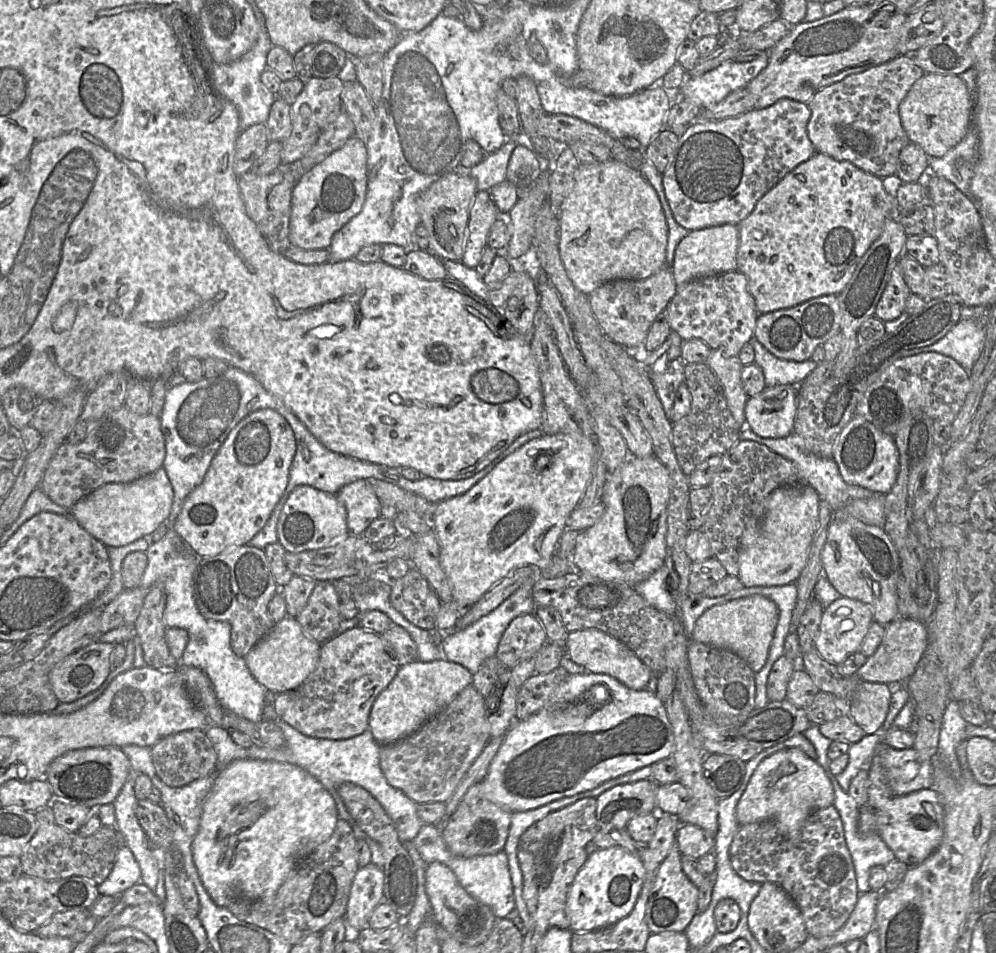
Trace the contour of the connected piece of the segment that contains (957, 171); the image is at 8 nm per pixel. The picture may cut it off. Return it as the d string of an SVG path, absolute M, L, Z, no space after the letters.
M970 126L965 136L941 157L928 157L928 172L917 182L924 183L928 174L943 177L953 183L963 194L971 196L970 181L978 158L978 138Z

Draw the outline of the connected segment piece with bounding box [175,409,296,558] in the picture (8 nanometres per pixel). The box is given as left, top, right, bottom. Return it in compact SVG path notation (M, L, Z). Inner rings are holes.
M259 409L242 418L216 452L203 481L185 499L175 522L177 534L200 558L247 545L281 499L295 451L294 432L275 410Z

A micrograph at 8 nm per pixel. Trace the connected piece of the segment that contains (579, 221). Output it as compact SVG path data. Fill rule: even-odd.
M611 158L608 161L594 164L580 164L574 174L572 188L563 201L559 222L559 254L565 271L573 285L583 294L589 296L601 284L612 280L644 280L655 274L666 265L666 246L668 239L668 227L664 212L652 185L646 180L638 169L635 169L621 161Z

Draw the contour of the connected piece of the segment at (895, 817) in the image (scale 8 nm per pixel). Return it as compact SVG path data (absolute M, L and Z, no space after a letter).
M922 789L908 795L893 797L874 810L878 834L895 857L908 867L922 864L940 845L943 837L944 810L936 790Z

